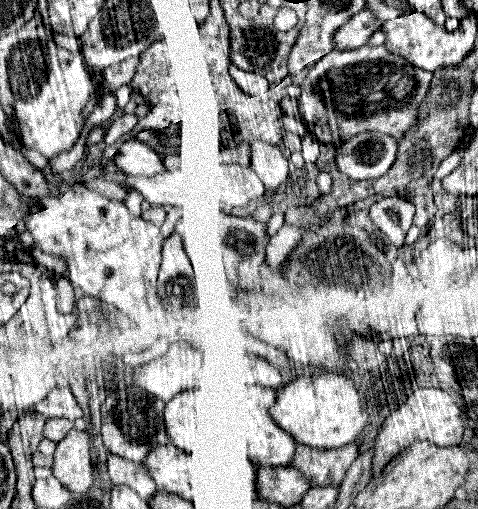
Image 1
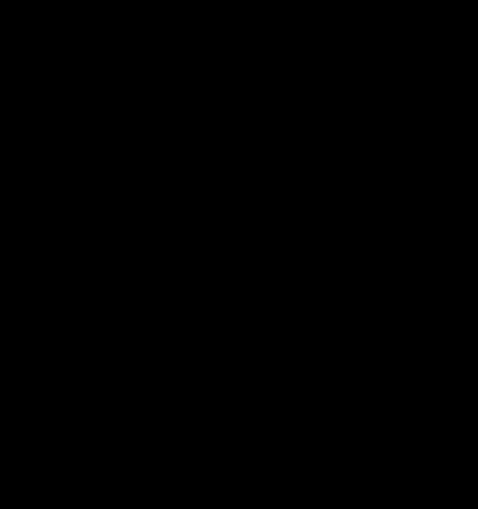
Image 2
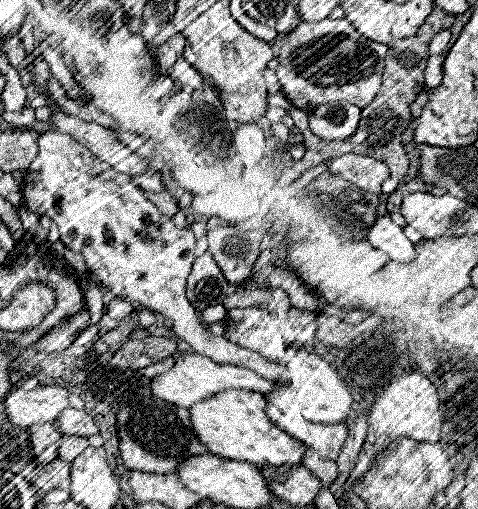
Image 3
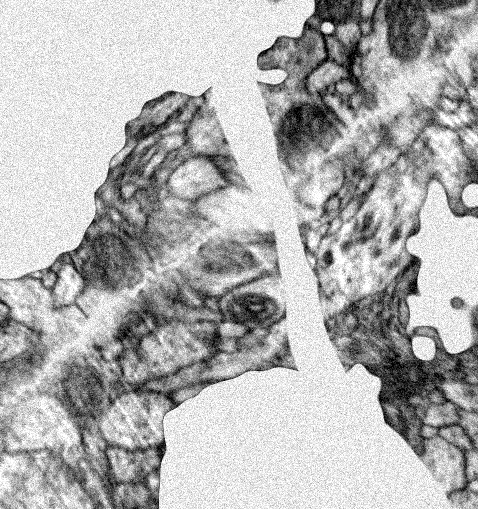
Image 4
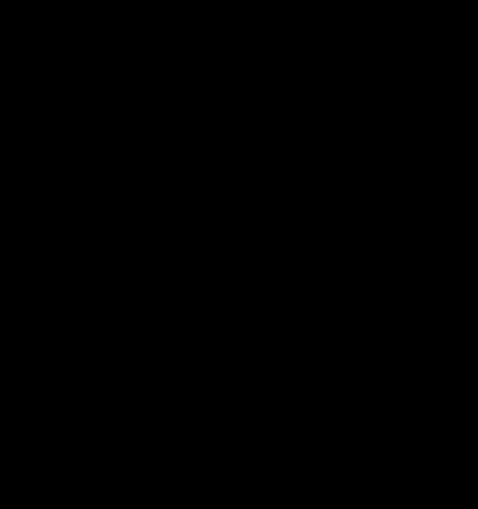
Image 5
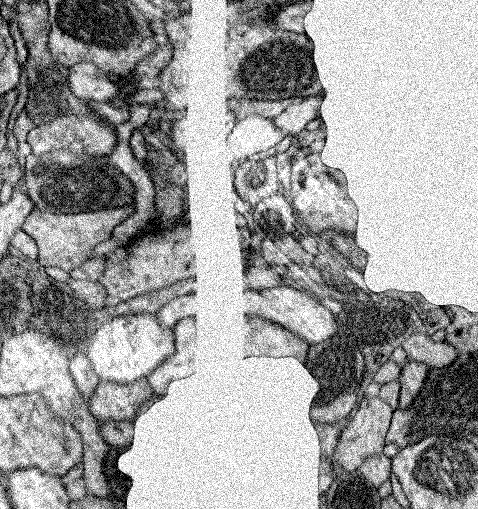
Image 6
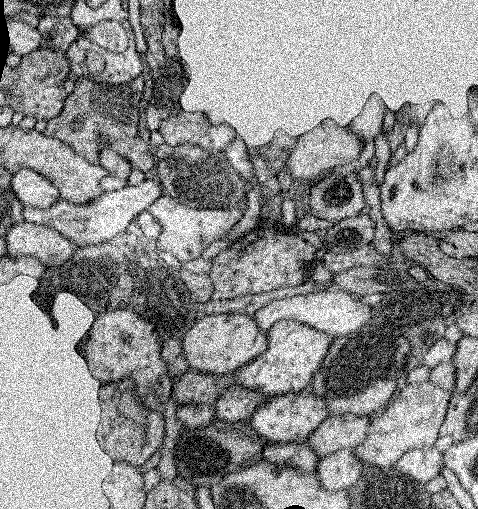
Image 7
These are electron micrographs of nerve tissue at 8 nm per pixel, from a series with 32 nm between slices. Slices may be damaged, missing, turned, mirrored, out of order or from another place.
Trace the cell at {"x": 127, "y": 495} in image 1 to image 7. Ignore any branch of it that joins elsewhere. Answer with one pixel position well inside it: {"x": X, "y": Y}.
{"x": 339, "y": 471}

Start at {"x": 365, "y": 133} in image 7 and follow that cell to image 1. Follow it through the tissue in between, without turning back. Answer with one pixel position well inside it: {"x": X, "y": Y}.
{"x": 131, "y": 156}

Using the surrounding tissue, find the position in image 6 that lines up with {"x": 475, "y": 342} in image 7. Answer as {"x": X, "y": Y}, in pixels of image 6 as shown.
{"x": 414, "y": 364}

